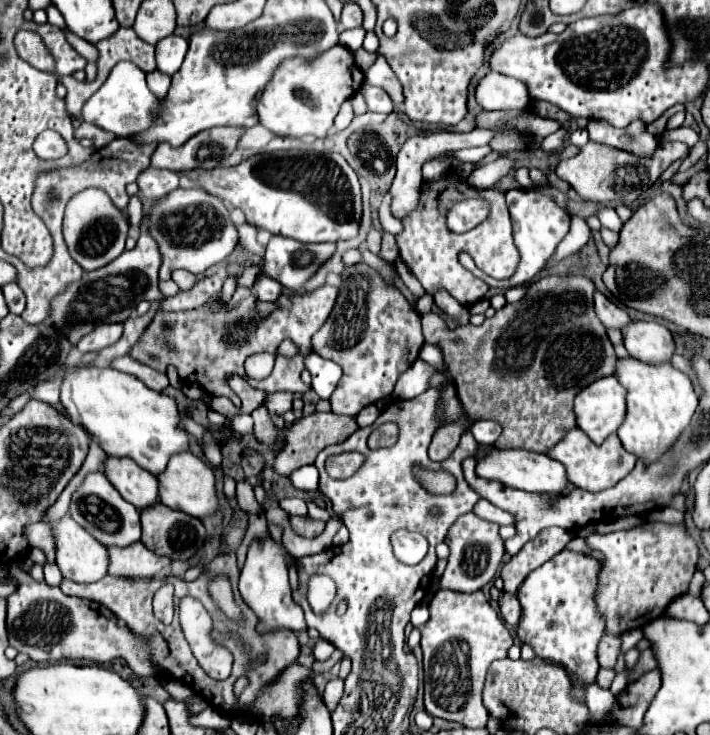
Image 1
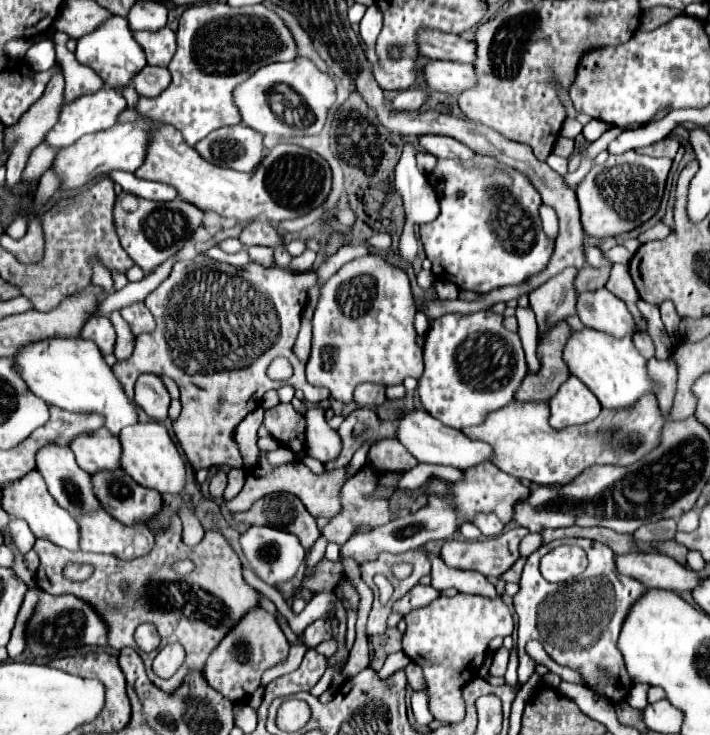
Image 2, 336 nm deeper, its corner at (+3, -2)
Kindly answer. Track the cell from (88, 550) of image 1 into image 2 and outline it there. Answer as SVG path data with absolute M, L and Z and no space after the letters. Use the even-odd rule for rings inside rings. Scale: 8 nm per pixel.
M34 469L30 471L28 475L24 475L22 479L18 479L18 483L10 483L2 489L2 509L10 515L10 517L16 517L16 519L24 519L32 533L36 537L42 537L42 539L48 539L52 541L54 545L60 545L60 547L66 547L70 551L78 551L78 539L80 539L80 531L78 531L78 523L76 519L64 511L54 499L52 495L48 493L46 489L46 483L42 479L42 475Z

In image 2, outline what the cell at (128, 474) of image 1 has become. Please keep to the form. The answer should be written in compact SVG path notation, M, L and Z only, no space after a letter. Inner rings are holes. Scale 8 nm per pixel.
M104 427L92 431L92 435L78 435L72 439L70 449L76 457L76 463L88 473L102 469L114 471L120 467L120 441L110 431L104 431Z

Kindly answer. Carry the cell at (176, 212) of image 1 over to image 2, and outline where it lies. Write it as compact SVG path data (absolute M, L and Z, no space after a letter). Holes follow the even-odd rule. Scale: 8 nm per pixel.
M122 195L114 205L114 223L116 223L120 245L132 257L132 261L140 265L146 273L150 273L154 267L158 267L160 263L176 255L184 247L184 243L190 239L194 229L202 225L202 211L196 205L186 203L182 199L174 199L168 203L138 199L136 211L124 211L120 201L122 201Z

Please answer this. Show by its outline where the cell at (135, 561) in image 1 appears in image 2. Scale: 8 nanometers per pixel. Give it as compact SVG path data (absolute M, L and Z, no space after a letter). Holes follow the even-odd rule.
M104 509L80 515L80 551L108 553L118 559L146 555L154 547L154 535L144 523L120 525Z

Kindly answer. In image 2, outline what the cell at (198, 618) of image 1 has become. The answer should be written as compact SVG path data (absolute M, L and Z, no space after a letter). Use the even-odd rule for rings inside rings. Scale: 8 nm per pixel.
M254 607L240 619L240 623L230 631L230 635L224 637L216 651L212 651L212 655L208 657L204 671L206 681L210 683L210 687L220 691L228 699L232 699L232 695L250 695L250 691L258 689L258 679L262 677L262 673L286 659L288 645L290 643L278 627L276 617L262 607Z

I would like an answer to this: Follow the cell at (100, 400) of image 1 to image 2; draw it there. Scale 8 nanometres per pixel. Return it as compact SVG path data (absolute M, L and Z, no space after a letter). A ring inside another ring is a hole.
M52 337L28 343L14 355L14 367L28 389L48 405L74 413L102 413L106 417L104 427L114 435L118 435L122 427L138 423L136 405L126 399L122 385L92 341L82 337Z

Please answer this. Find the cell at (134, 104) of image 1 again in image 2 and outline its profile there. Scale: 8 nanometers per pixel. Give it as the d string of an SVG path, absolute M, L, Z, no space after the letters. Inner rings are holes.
M100 89L94 95L80 97L72 103L64 105L64 111L60 111L60 119L58 119L56 127L52 127L52 131L48 133L48 139L44 139L44 143L54 149L70 147L76 139L80 139L86 133L96 133L96 131L104 131L104 129L112 127L124 109L126 109L126 99L112 89Z

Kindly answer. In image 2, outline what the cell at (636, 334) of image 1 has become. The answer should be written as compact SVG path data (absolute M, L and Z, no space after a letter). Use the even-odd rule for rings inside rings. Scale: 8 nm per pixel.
M606 287L596 291L582 291L576 301L576 313L580 321L596 331L606 331L614 337L634 333L634 317L626 303L612 295Z

